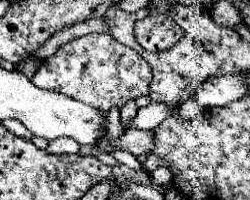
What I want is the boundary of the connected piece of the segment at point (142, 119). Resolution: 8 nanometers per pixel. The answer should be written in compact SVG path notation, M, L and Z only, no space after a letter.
M150 102L146 108L139 108L136 118L132 120L134 128L140 130L154 130L156 126L162 124L168 116L172 116L174 104L164 104L164 102Z

